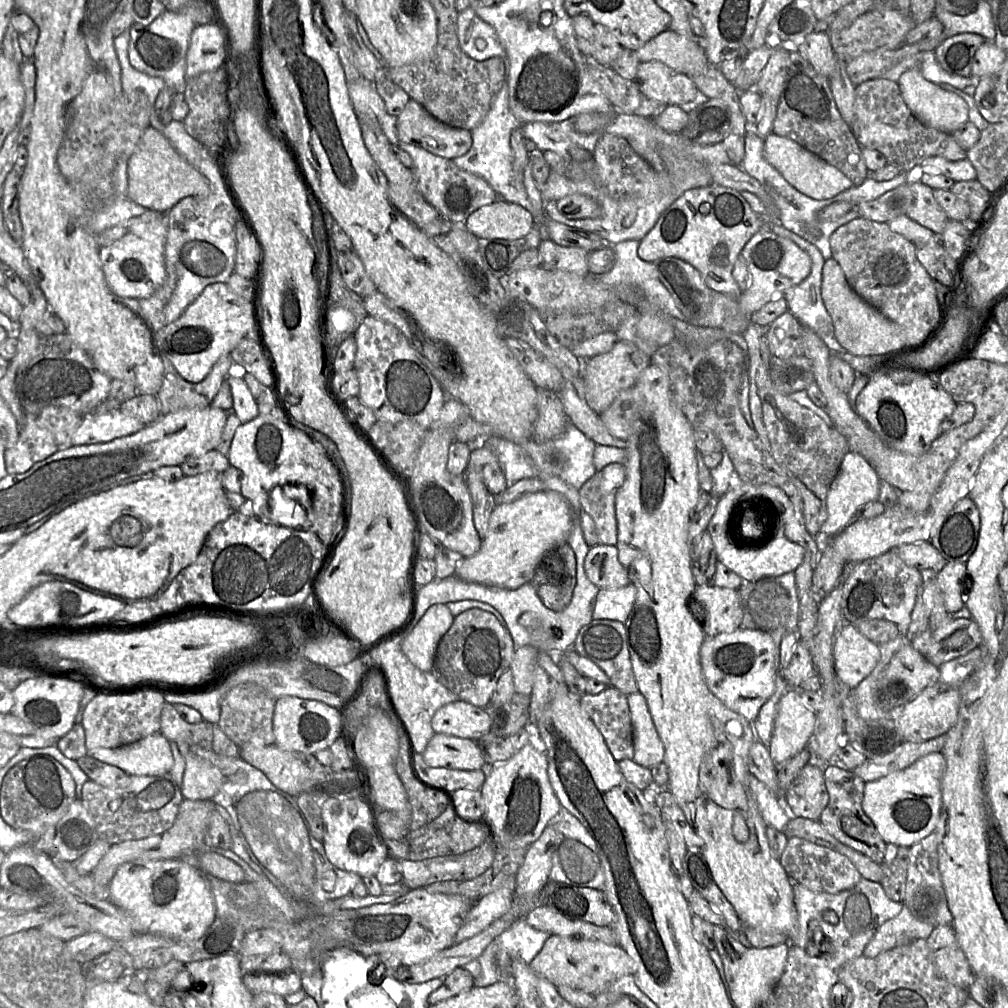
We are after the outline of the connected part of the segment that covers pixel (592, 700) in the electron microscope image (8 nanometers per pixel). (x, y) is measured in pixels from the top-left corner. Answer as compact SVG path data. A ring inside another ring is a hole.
M612 686L603 692L580 697L586 711L616 762L634 757L633 728L627 695Z

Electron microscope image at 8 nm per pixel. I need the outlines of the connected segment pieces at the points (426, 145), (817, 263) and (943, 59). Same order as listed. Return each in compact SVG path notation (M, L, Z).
M413 99L397 116L397 132L401 143L421 147L450 160L466 154L472 146L470 130L438 121Z
M773 220L772 222L773 222L772 231L775 234L789 238L790 240L795 242L802 250L807 252L811 258L811 272L808 275L808 277L805 280L803 280L800 284L789 288L783 294L783 297L787 301L788 312L794 315L804 327L814 331L823 340L825 345L831 351L831 353L833 354L847 353L835 337L834 326L831 317L828 314L822 299L821 295L822 272L826 261L824 260L821 252L814 244L796 235L795 233L787 230L776 220Z
M958 33L943 40L935 48L934 54L946 72L971 77L974 54L986 41L977 33Z

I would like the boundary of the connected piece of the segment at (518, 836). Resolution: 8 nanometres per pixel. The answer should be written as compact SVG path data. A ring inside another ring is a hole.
M528 721L524 727L528 732L528 743L508 761L492 765L489 769L484 767L487 770L487 778L480 789L485 802L483 821L490 826L492 838L498 849L530 846L540 837L544 829L557 817L562 809L548 778L546 747L539 735L536 724Z

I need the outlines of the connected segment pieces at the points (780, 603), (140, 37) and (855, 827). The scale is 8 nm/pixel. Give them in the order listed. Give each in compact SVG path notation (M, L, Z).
M794 572L776 577L766 577L755 582L746 582L738 589L743 610L742 629L758 630L769 634L777 647L777 673L773 695L780 696L788 689L781 676L780 644L785 634L797 631L799 599Z
M189 3L180 11L165 10L149 25L133 23L130 28L128 57L130 64L138 71L164 80L176 92L186 87L186 53L190 36L196 25L196 6Z
M835 763L826 764L823 767L825 785L829 795L829 801L820 816L820 824L842 843L866 855L874 862L884 862L887 843L880 836L871 819L864 813L862 800L865 781L852 771L838 766Z

